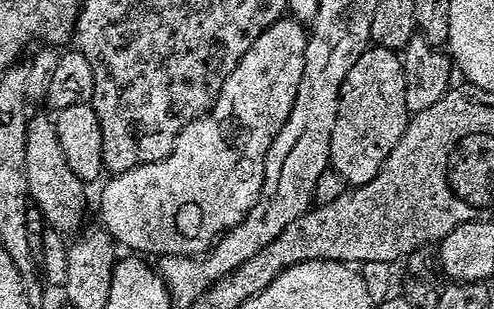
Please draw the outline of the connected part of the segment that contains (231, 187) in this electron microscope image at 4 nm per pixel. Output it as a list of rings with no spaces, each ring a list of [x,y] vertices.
[[[282,19],[276,21],[271,27],[264,29],[259,35],[259,39],[255,39],[255,43],[251,43],[249,50],[237,61],[237,66],[233,68],[231,75],[227,75],[227,79],[223,83],[219,95],[213,101],[212,107],[209,108],[209,112],[204,113],[201,117],[196,117],[194,121],[187,123],[183,127],[183,131],[175,139],[173,150],[168,155],[163,159],[152,161],[146,165],[137,165],[135,168],[128,169],[122,173],[114,173],[108,178],[110,181],[101,189],[100,224],[113,237],[118,246],[126,245],[129,248],[126,250],[136,251],[141,255],[157,253],[156,255],[167,257],[197,257],[204,253],[221,234],[227,232],[231,227],[235,227],[244,219],[247,211],[251,211],[251,207],[256,203],[259,191],[263,187],[267,151],[271,147],[275,135],[281,130],[283,123],[287,123],[287,119],[291,115],[291,107],[295,103],[295,95],[299,91],[299,79],[303,75],[306,40],[306,26],[296,19]]]

